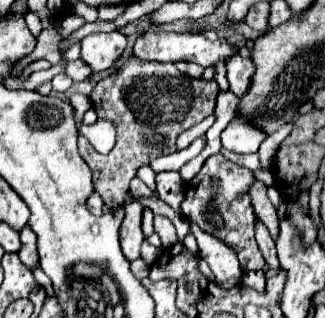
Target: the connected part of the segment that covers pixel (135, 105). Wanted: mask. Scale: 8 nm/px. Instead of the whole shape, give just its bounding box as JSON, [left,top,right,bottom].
[78,58,230,210]

